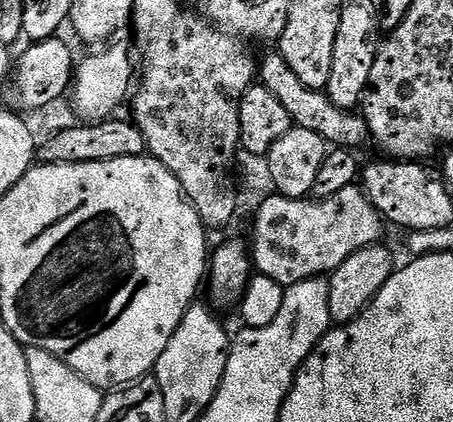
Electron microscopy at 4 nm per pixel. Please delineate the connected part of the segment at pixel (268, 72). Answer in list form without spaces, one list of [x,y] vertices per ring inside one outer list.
[[[272,52],[259,59],[258,82],[270,92],[274,92],[274,96],[283,104],[286,112],[290,112],[296,126],[306,128],[310,132],[318,132],[318,136],[322,136],[333,147],[357,148],[356,146],[369,141],[368,126],[359,113],[338,108],[338,104],[331,102],[324,90],[306,88],[306,84],[302,84],[302,80],[294,76],[294,68],[286,64],[280,53]]]

